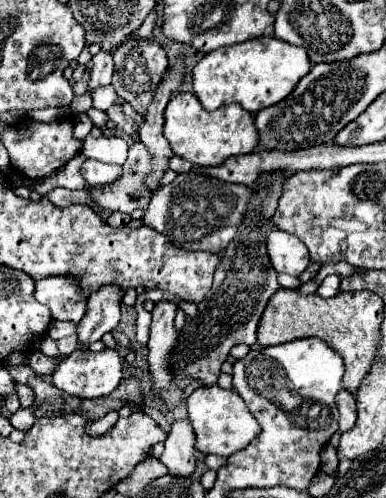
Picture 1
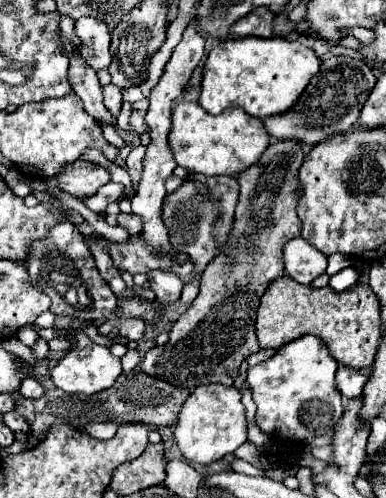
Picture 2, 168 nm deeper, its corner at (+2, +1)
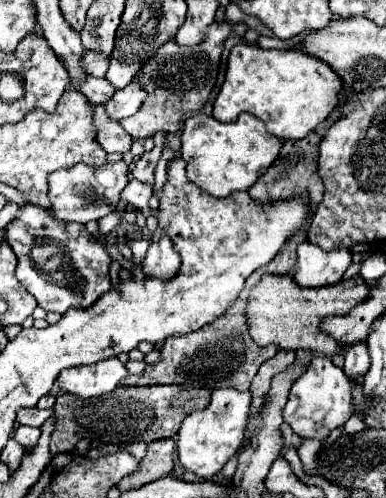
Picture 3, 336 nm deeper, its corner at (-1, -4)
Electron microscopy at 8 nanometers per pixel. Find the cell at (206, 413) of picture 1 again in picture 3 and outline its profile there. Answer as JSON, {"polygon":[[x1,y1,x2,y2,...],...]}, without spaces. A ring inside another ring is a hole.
{"polygon":[[232,388,212,390,210,404,204,410,188,414,178,430,176,448,180,464,204,480,210,480,214,474,218,474,224,468,224,464,232,456,236,456,244,440,248,412,250,412,250,392,238,392]]}

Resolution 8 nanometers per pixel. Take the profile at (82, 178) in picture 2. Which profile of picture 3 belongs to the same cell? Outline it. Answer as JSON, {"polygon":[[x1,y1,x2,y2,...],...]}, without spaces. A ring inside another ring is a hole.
{"polygon":[[124,160,120,162,108,162,104,166,88,166,88,164,74,164,72,168,56,170,48,176,48,198,52,202,54,218,64,222,80,222,86,224,90,220,100,220,102,216,110,214,118,200,120,192,128,184,128,164]]}

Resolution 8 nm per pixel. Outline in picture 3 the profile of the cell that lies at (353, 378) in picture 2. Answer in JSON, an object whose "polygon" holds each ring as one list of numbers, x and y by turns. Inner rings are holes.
{"polygon":[[364,342,360,344,352,344,346,354,344,354,346,362,344,362,344,374,352,380,364,376,370,368,370,358,368,358,368,350,364,346]]}

